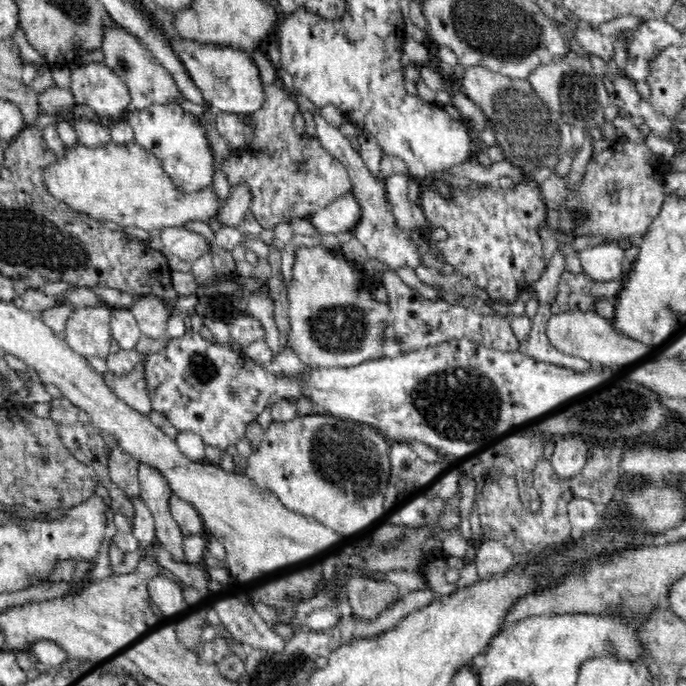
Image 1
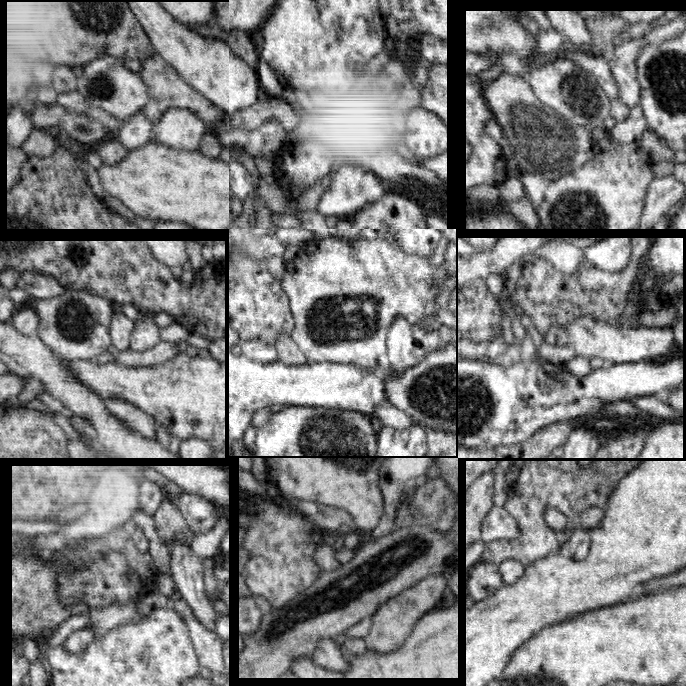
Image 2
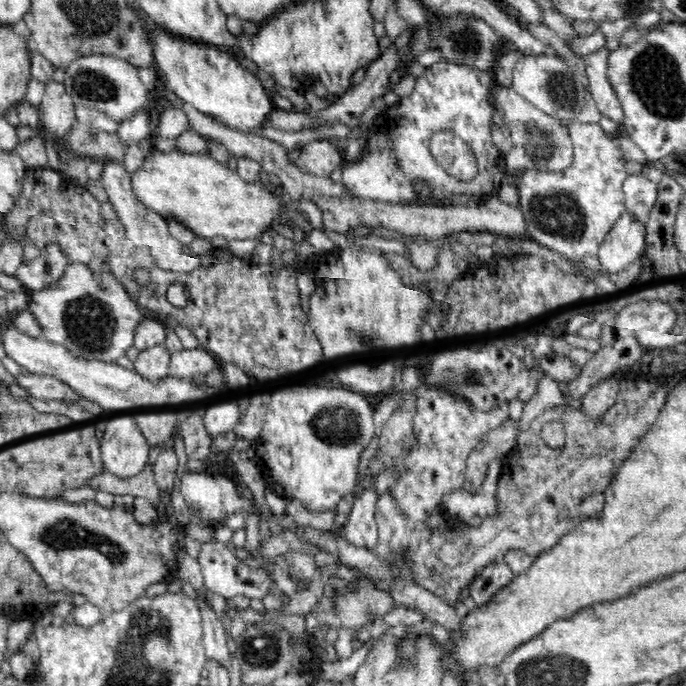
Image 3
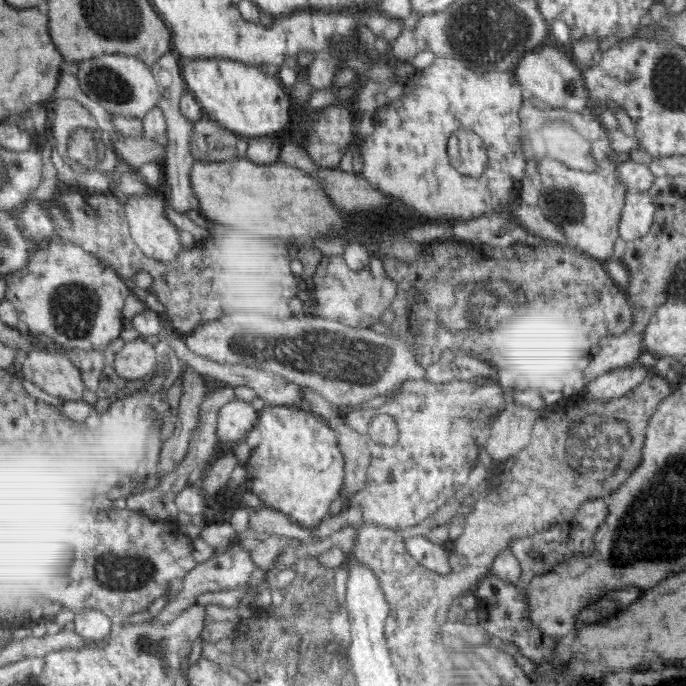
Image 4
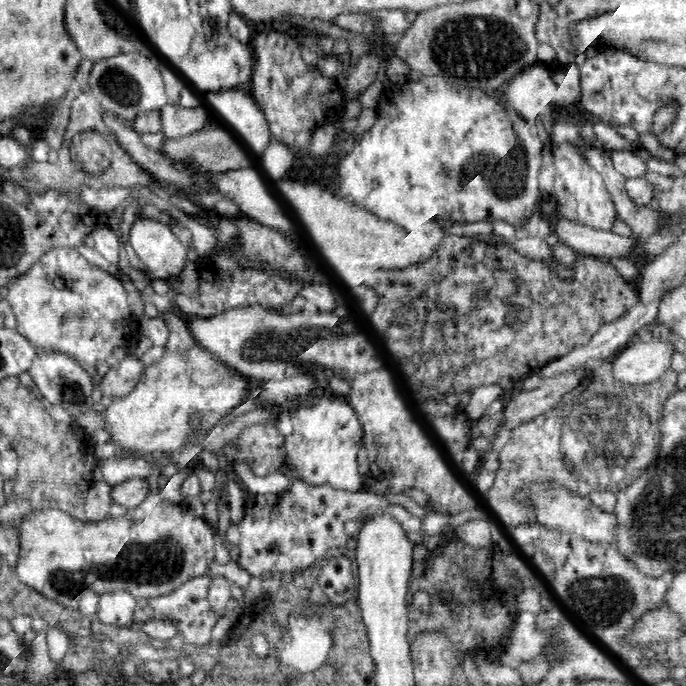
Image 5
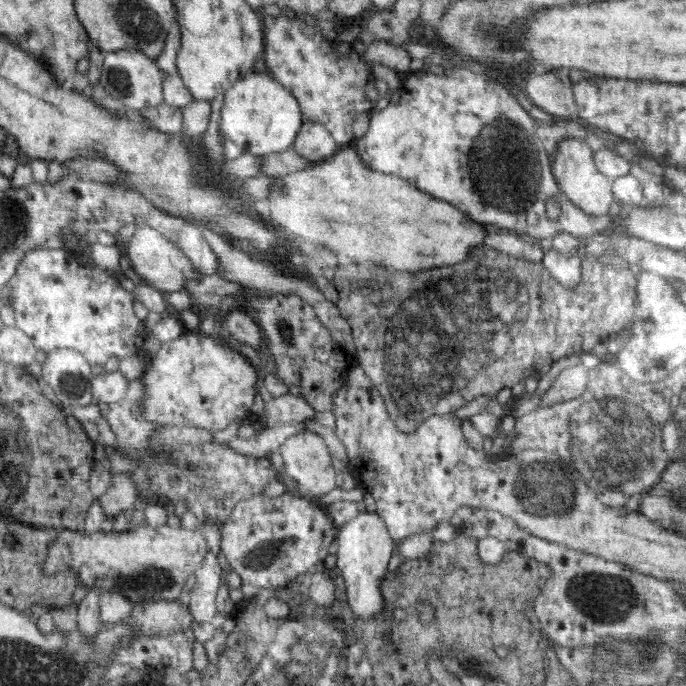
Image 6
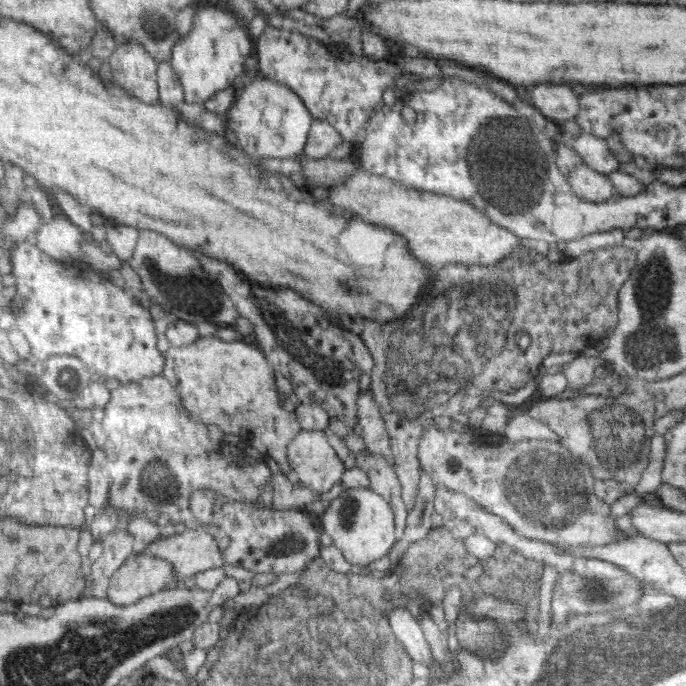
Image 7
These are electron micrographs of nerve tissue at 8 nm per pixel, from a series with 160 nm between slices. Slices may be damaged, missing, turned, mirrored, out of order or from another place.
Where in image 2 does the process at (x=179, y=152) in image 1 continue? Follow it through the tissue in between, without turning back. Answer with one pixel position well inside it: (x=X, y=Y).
(x=181, y=129)

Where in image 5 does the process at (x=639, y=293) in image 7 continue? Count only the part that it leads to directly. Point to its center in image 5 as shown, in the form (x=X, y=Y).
(x=646, y=359)

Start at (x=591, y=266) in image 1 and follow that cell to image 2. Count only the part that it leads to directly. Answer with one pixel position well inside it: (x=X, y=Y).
(x=612, y=254)

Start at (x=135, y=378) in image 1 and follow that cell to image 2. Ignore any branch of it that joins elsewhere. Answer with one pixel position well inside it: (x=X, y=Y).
(x=137, y=420)

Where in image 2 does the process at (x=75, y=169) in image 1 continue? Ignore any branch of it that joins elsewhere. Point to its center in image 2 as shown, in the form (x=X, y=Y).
(x=158, y=183)

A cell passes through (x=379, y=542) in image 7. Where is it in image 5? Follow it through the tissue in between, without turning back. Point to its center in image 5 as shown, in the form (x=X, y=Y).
(x=385, y=567)

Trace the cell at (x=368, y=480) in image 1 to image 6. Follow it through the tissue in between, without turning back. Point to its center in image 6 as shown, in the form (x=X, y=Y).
(x=306, y=457)

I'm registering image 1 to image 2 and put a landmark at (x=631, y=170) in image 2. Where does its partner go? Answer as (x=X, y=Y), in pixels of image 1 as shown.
(x=629, y=171)

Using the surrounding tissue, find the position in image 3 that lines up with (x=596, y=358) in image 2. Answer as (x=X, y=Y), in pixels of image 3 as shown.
(x=605, y=335)

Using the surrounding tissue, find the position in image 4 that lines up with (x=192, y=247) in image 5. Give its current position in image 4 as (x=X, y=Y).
(x=188, y=248)

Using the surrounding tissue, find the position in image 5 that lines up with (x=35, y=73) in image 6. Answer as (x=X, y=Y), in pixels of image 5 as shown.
(x=36, y=75)

